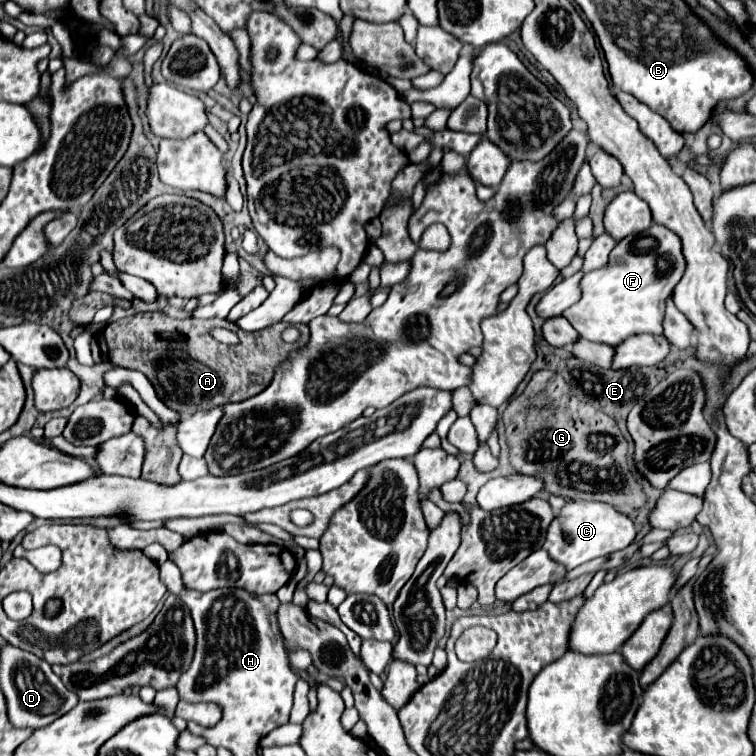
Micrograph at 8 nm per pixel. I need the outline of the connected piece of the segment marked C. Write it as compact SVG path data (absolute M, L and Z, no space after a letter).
M568 501L550 523L544 549L548 551L552 561L564 565L566 571L570 571L590 559L628 547L634 541L634 537L634 523L626 515L618 513L612 505L596 501Z

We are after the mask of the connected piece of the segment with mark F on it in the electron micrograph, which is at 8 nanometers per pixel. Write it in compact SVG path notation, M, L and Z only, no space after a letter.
M652 225L640 237L632 237L632 241L618 241L610 253L608 269L584 275L580 281L582 299L568 307L562 317L572 323L578 337L592 343L608 343L610 347L616 347L630 335L660 335L666 299L672 295L676 283L680 283L684 267L680 237L664 225Z

